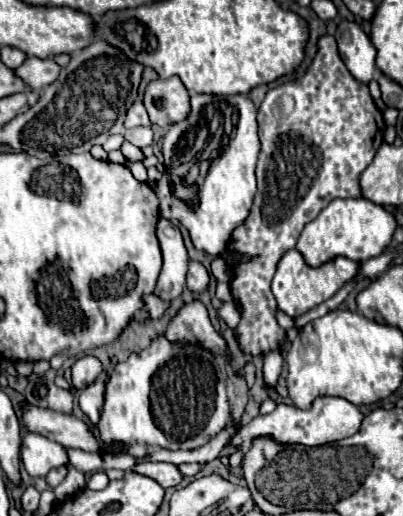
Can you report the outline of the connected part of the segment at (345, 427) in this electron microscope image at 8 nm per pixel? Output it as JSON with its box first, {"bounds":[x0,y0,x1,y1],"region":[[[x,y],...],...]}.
{"bounds":[228,397,362,449],"region":[[[318,397],[316,405],[312,405],[312,409],[306,409],[306,411],[302,411],[294,405],[278,405],[274,413],[254,417],[248,425],[244,425],[244,429],[240,429],[230,439],[228,445],[234,447],[234,449],[244,449],[254,439],[266,435],[280,445],[318,447],[318,445],[334,443],[334,441],[340,441],[340,439],[354,435],[360,429],[360,423],[362,423],[362,413],[356,405],[352,405],[352,403],[348,403],[346,399],[340,399],[340,397]]]}

